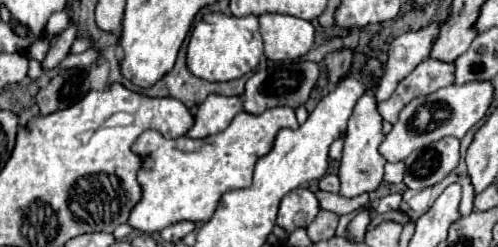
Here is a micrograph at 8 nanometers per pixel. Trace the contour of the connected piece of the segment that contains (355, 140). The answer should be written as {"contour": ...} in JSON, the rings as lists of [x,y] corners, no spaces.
{"contour":[[[371,84],[371,88],[367,90],[367,94],[363,94],[363,98],[359,98],[353,116],[349,120],[349,128],[345,134],[345,144],[343,144],[343,158],[339,164],[339,194],[345,198],[355,198],[359,194],[371,194],[379,188],[379,184],[383,182],[383,166],[385,166],[385,158],[379,154],[379,144],[385,138],[385,134],[381,132],[381,116],[377,112],[377,100],[375,100],[375,88]]]}

